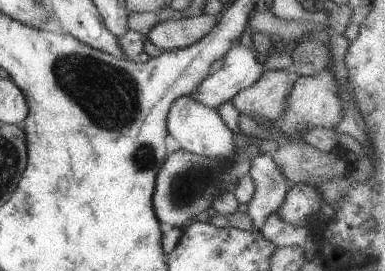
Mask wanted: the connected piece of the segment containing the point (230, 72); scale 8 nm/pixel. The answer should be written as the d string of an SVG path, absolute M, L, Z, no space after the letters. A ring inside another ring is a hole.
M238 42L232 44L228 52L223 56L224 64L222 68L209 74L200 84L191 92L191 99L199 102L202 106L210 108L219 107L224 101L230 101L231 98L243 88L254 84L260 75L267 70L290 69L293 64L292 53L277 52L273 50L262 62L256 59L256 51L252 46L243 46Z

